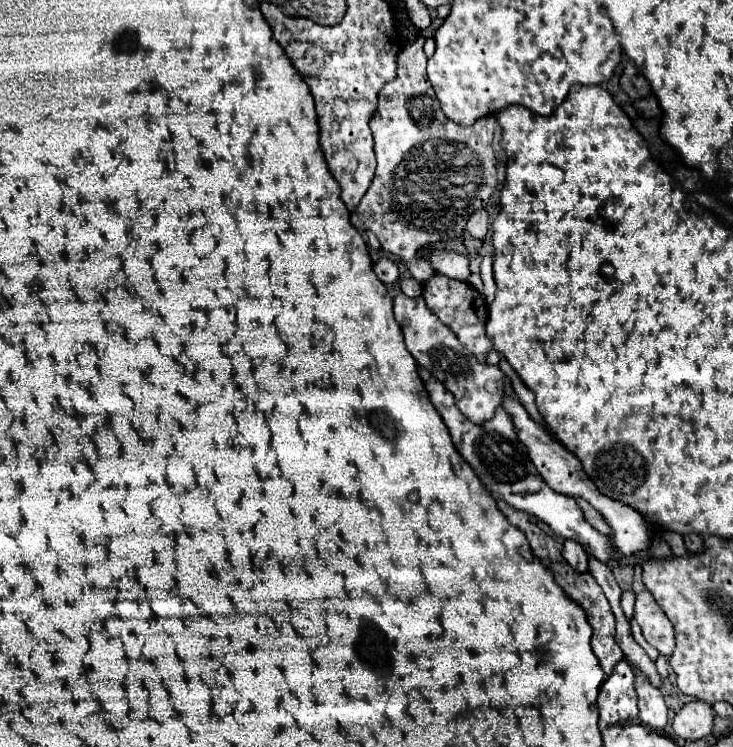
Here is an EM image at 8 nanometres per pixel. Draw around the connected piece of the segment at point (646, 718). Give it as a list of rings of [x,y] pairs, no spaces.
[[[635,673],[635,679],[637,679],[637,693],[639,693],[639,719],[641,719],[641,723],[651,729],[663,731],[667,725],[667,705],[663,701],[661,691],[653,689],[651,685],[645,685],[645,681],[641,681],[641,677],[637,677],[637,673]]]

